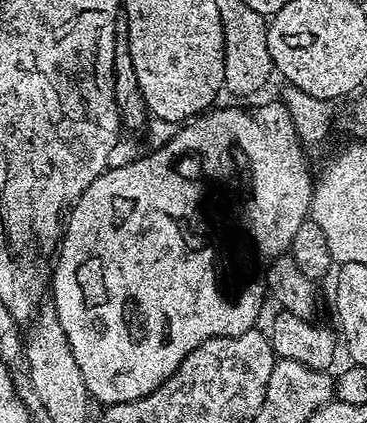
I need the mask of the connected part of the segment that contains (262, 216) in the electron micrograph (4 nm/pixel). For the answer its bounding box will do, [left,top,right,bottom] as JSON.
[51,99,315,406]

